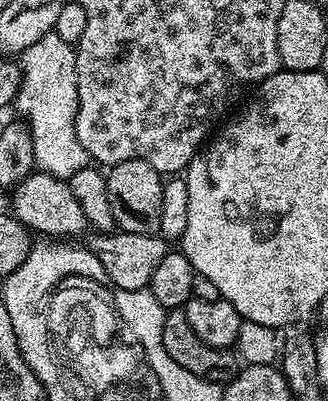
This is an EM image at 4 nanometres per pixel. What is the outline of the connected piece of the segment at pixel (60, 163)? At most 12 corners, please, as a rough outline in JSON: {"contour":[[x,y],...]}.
{"contour":[[49,32],[20,53],[16,108],[35,165],[69,178],[76,136],[75,45]]}

